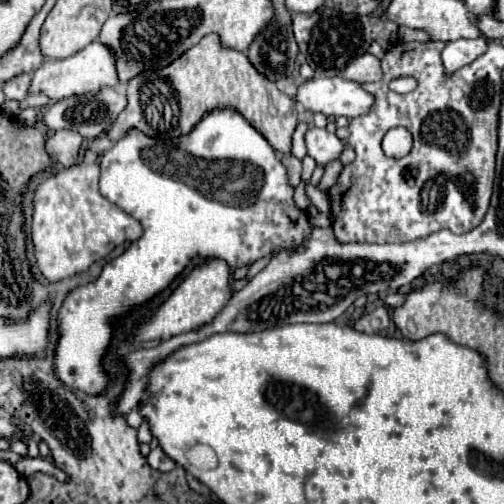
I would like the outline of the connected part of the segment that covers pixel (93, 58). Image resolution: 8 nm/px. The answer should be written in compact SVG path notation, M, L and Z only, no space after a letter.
M96 40L64 60L46 60L42 68L34 72L30 94L46 94L50 100L58 102L62 98L70 98L76 94L98 94L102 88L116 88L118 84L120 78L116 74L116 56L112 54L112 50L108 50L108 46Z

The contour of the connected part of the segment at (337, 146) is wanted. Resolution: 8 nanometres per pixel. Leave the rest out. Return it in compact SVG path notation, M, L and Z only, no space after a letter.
M310 126L310 130L306 132L306 146L308 146L308 154L320 164L326 166L332 160L338 160L344 144L340 142L340 138L336 134L330 134L328 130L320 130L316 126Z

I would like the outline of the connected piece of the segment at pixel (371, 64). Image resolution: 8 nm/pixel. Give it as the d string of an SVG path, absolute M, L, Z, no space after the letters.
M362 54L360 58L356 58L356 62L352 62L346 72L344 72L346 80L354 80L354 82L378 82L382 80L382 68L380 68L380 60L372 54Z

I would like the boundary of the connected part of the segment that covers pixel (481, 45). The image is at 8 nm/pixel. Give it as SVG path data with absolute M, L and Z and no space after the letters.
M482 36L480 38L474 38L474 40L448 42L446 48L442 50L444 74L454 74L456 70L468 66L478 56L482 56L486 52L486 48L488 48L488 44L486 44L486 40Z

